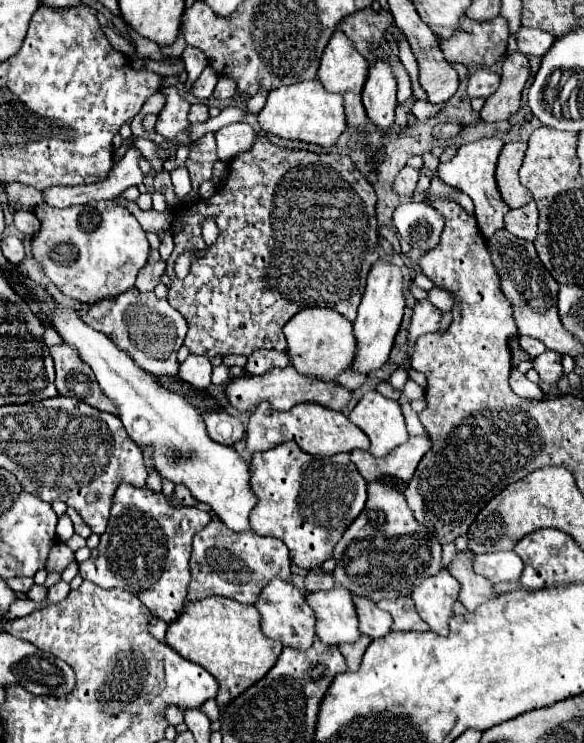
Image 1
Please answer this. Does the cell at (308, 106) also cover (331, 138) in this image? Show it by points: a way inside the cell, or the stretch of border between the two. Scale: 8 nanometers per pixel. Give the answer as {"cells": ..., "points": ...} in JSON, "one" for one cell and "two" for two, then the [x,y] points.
{"cells":"one","points":[[322,121]]}

